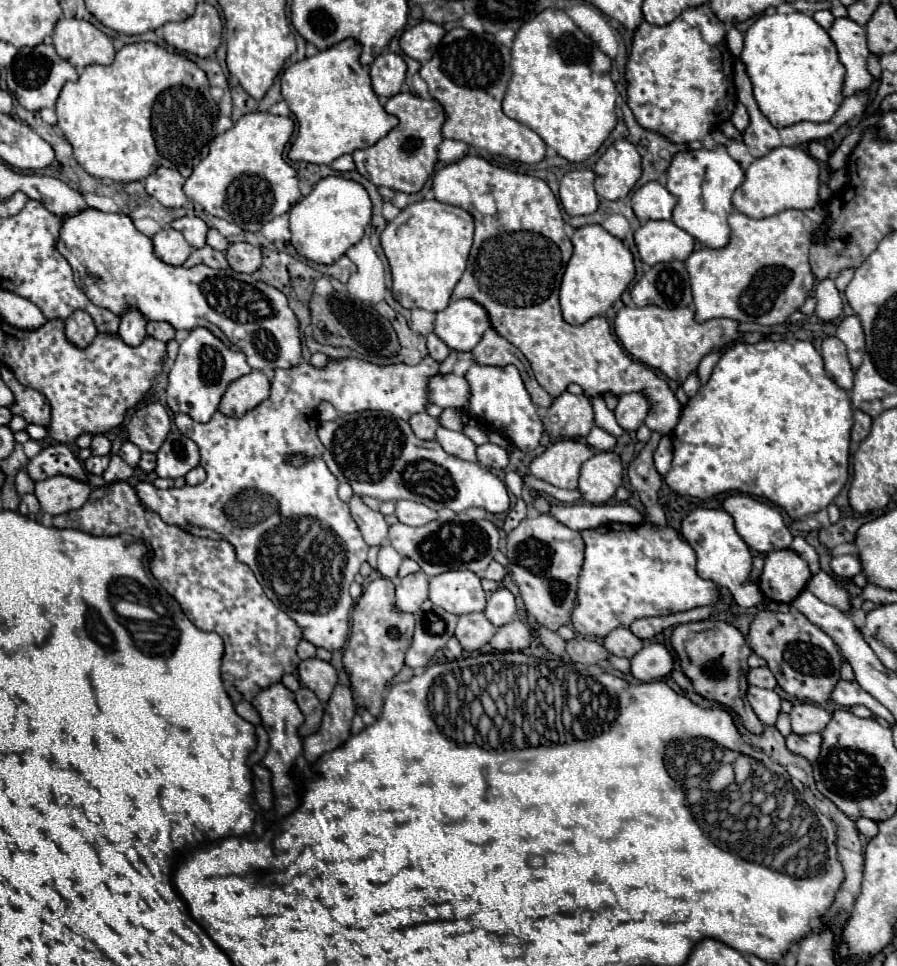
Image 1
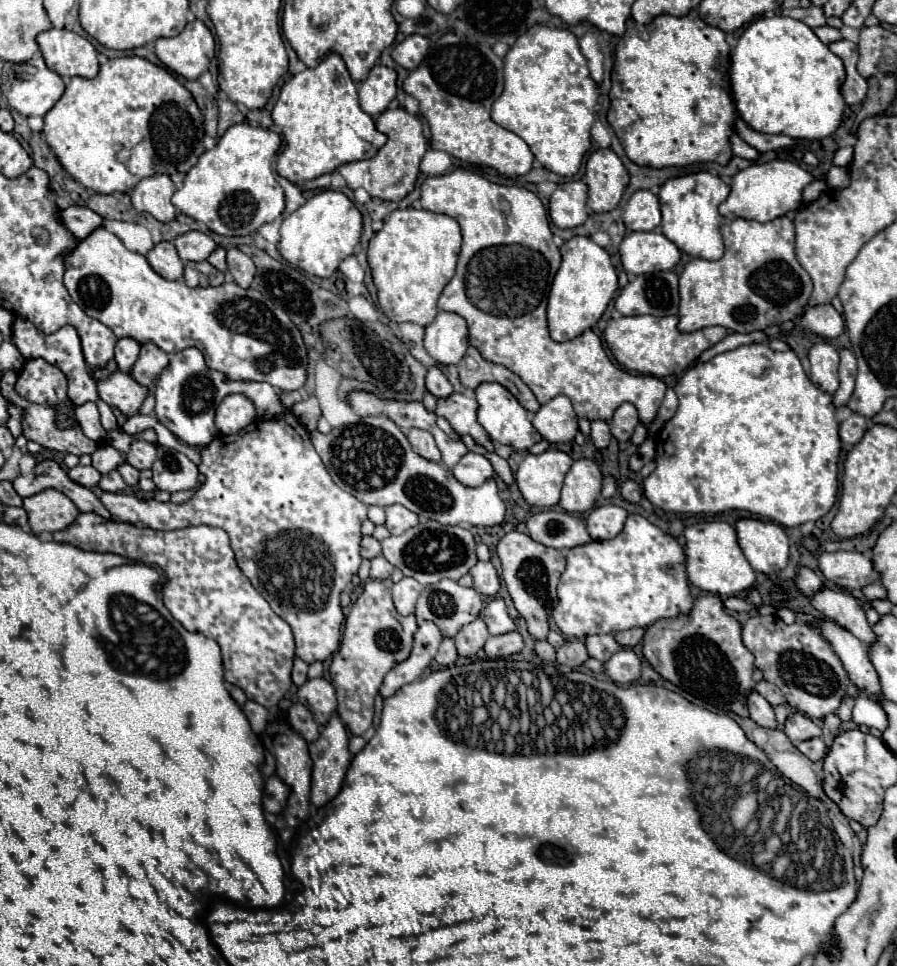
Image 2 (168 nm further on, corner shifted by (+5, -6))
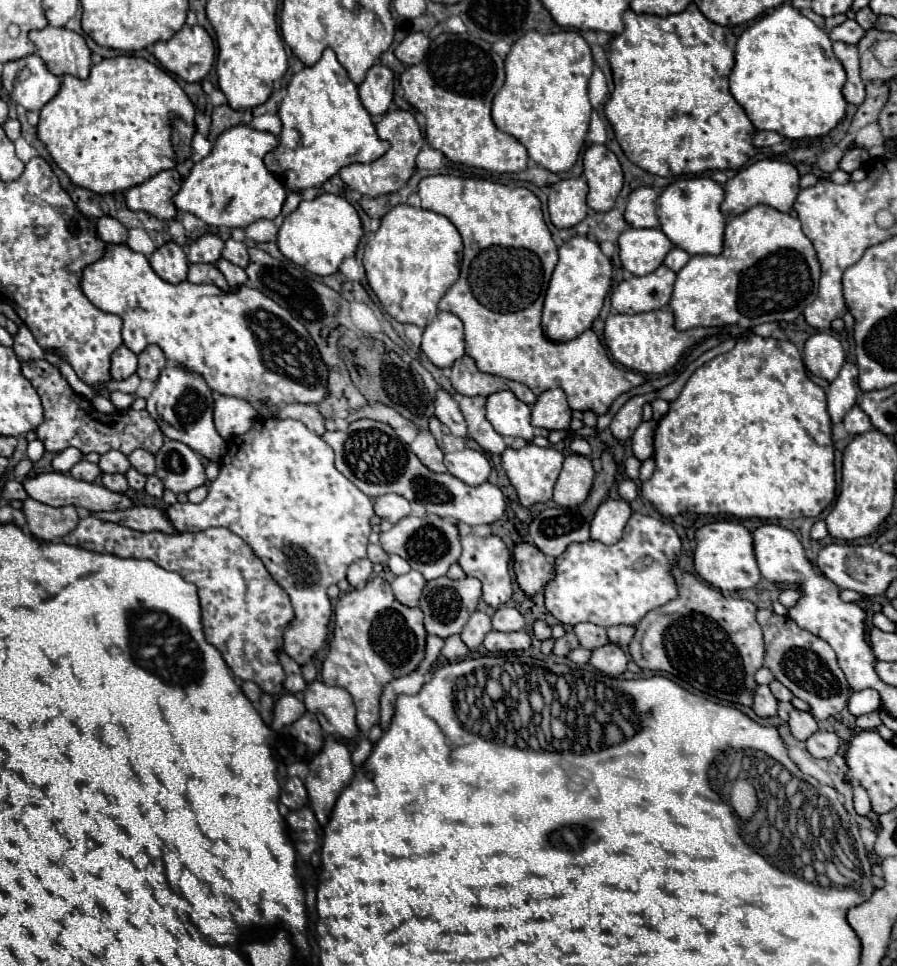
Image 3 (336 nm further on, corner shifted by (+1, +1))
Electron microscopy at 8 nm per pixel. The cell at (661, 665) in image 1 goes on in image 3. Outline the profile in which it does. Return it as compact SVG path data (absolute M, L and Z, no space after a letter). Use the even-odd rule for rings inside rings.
M607 644L607 646L601 646L601 648L595 648L593 650L593 656L591 656L591 664L609 674L609 676L619 676L627 670L627 654L623 648L615 646L615 644Z

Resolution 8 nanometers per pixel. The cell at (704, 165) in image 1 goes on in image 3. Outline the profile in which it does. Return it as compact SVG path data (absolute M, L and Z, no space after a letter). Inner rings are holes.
M681 178L669 184L657 200L657 216L663 234L679 248L695 254L721 254L725 216L719 206L723 202L723 186L711 178Z

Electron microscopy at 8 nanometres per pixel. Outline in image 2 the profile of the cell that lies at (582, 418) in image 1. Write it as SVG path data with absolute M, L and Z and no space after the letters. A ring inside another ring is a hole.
M557 395L549 403L541 405L541 409L533 417L533 427L549 441L549 443L567 443L573 441L577 427L577 417L571 407L571 401L563 395Z

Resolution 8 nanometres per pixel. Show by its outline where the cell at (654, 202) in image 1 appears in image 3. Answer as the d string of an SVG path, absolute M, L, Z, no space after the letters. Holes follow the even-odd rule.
M641 186L629 194L625 220L633 228L657 228L657 192L649 186Z

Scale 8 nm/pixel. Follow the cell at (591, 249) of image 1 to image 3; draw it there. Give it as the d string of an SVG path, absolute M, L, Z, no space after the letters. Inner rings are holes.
M573 236L559 248L559 262L543 306L543 330L551 340L567 342L591 328L611 290L611 272L611 260L601 252L599 244L587 236Z

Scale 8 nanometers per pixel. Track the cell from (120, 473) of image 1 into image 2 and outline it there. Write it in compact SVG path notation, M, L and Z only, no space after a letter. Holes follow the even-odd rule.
M119 471L103 475L101 481L99 481L99 487L101 487L101 491L109 491L109 493L119 493L119 491L127 489L127 485L125 485L123 477L119 475Z

